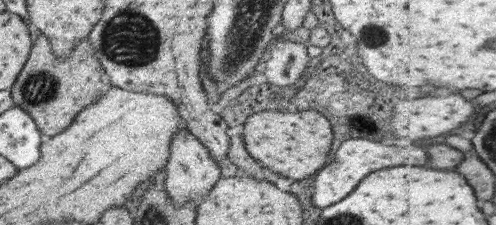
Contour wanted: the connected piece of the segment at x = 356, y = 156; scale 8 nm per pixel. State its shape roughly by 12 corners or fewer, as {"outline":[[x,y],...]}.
{"outline":[[345,139],[315,173],[310,201],[343,199],[367,173],[427,165],[421,147]]}

